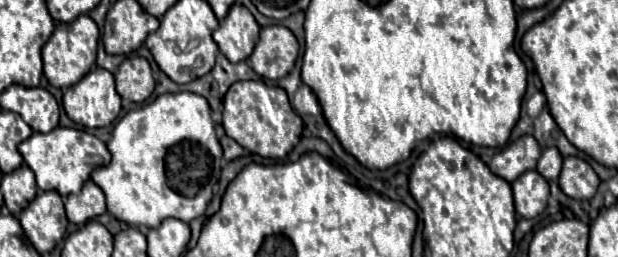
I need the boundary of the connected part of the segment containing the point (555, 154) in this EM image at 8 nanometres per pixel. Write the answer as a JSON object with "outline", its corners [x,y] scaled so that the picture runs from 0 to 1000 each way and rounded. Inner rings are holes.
{"outline":[[[885,576],[885,584],[879,584],[879,599],[869,630],[869,669],[885,700],[901,700],[908,646],[911,646],[911,607],[905,599],[905,584]]]}

